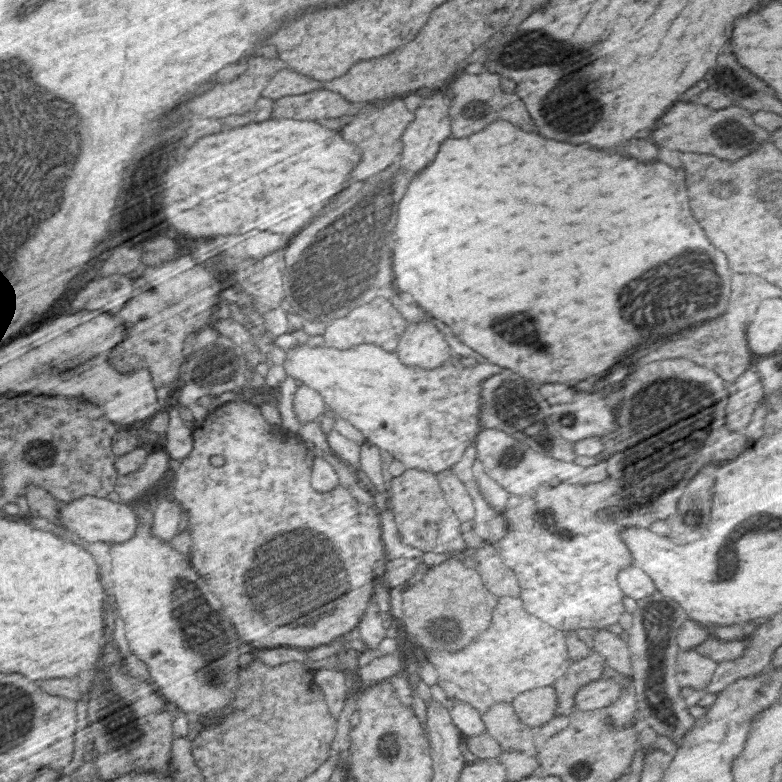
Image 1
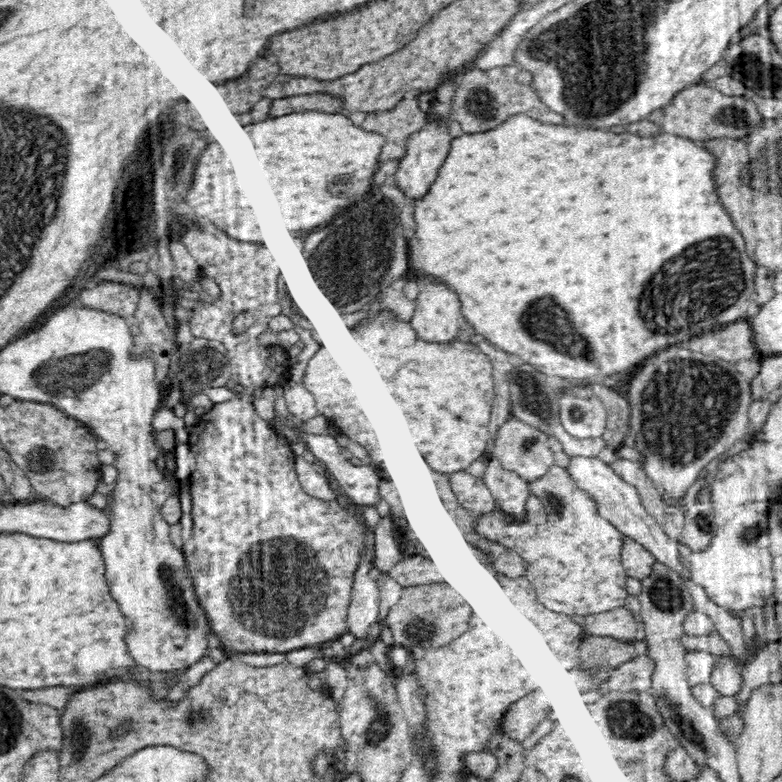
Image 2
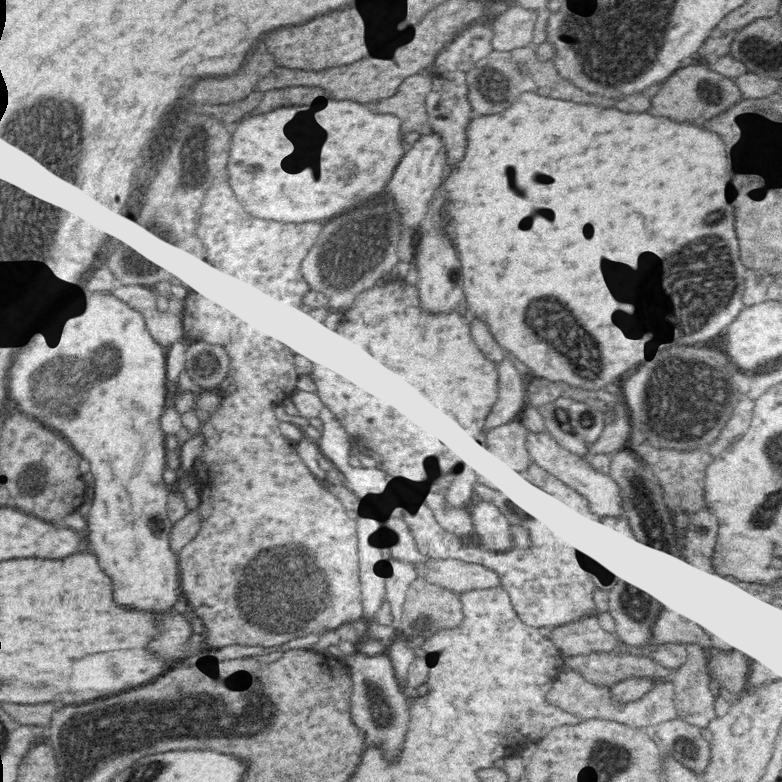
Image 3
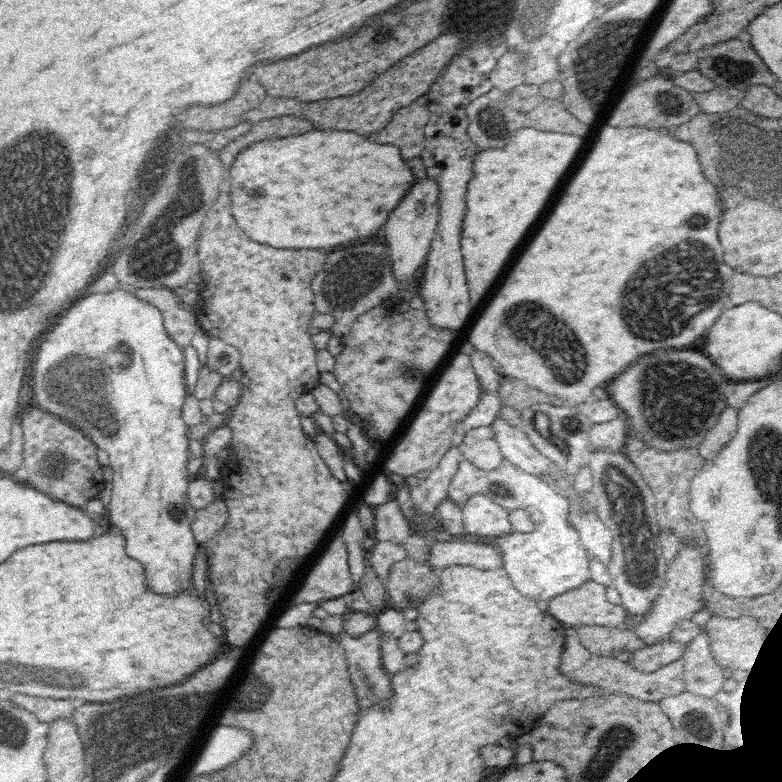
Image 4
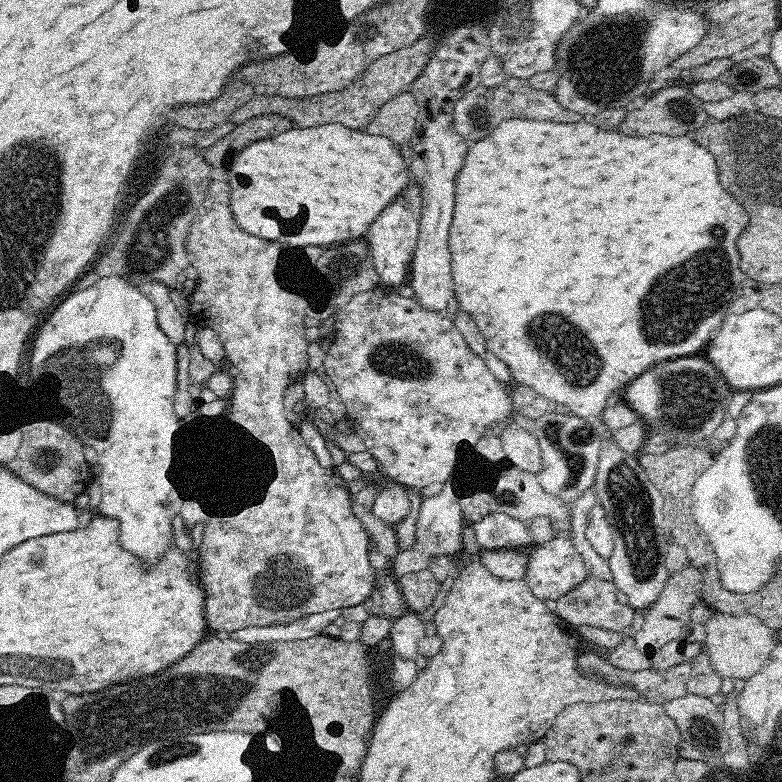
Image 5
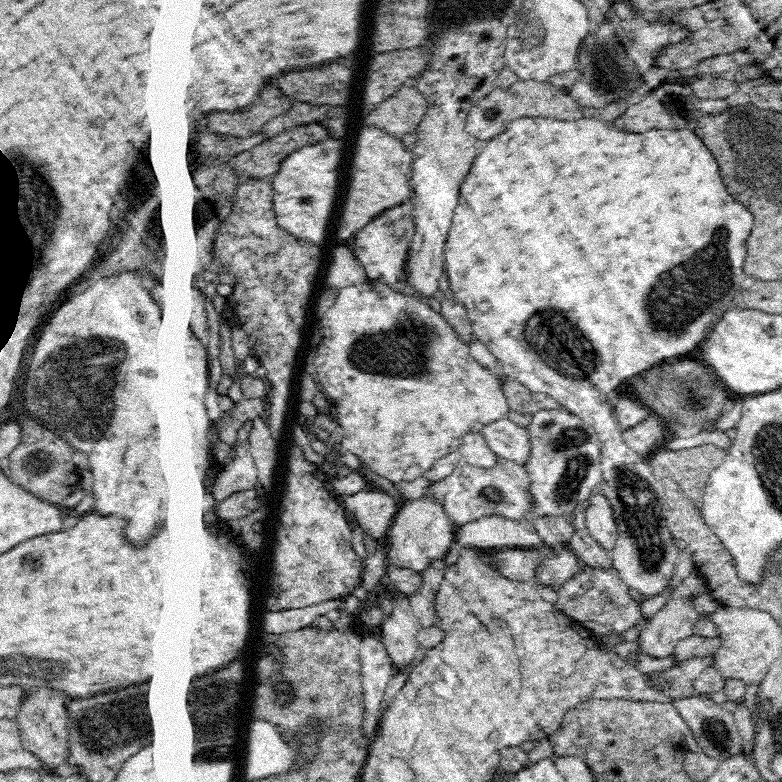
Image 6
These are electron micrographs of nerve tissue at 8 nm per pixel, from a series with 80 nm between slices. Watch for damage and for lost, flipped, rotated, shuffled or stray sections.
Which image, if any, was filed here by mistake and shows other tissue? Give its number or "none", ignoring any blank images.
none

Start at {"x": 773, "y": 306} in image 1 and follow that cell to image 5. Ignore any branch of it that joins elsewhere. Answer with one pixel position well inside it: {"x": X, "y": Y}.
{"x": 757, "y": 350}

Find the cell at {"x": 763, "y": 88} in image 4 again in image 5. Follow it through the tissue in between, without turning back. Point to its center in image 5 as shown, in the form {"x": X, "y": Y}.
{"x": 779, "y": 103}

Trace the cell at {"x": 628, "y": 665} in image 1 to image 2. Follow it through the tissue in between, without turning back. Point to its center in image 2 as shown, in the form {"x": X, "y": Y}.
{"x": 618, "y": 623}

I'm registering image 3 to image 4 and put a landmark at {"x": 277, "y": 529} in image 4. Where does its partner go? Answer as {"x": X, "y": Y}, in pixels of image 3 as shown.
{"x": 255, "y": 528}

